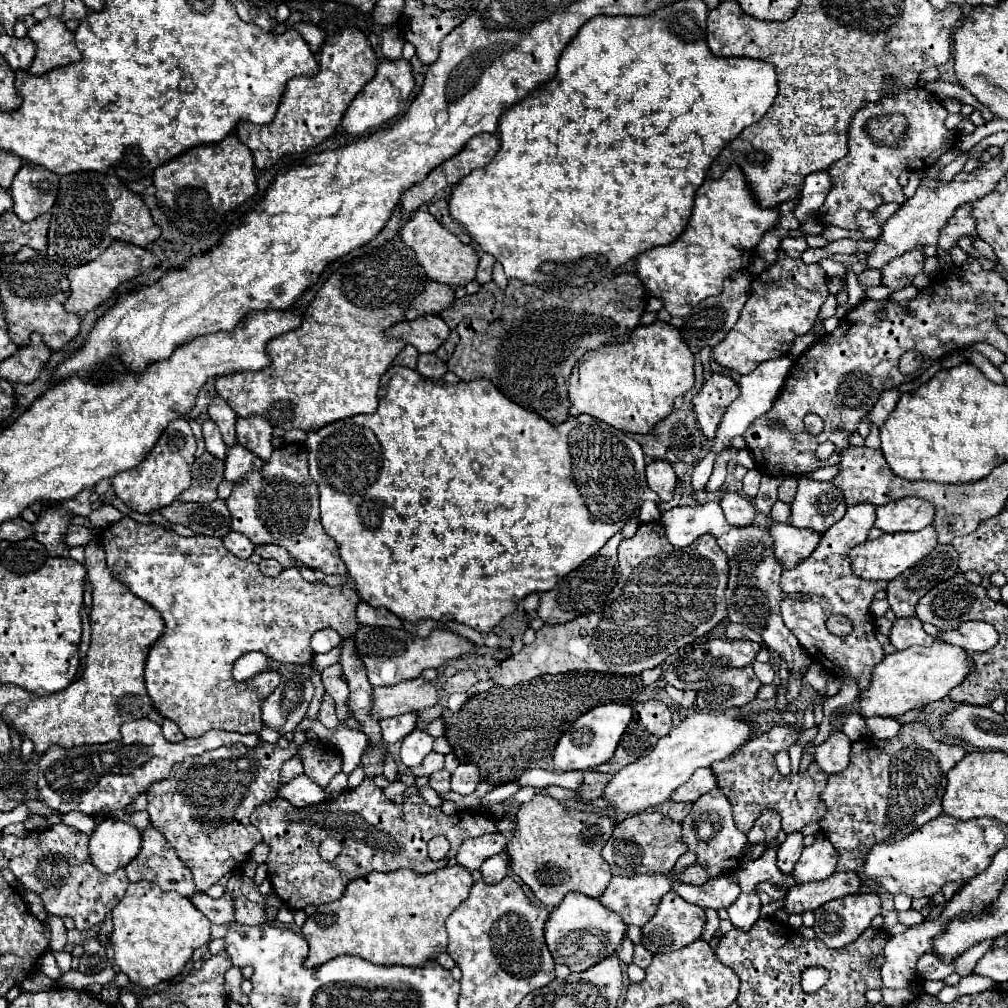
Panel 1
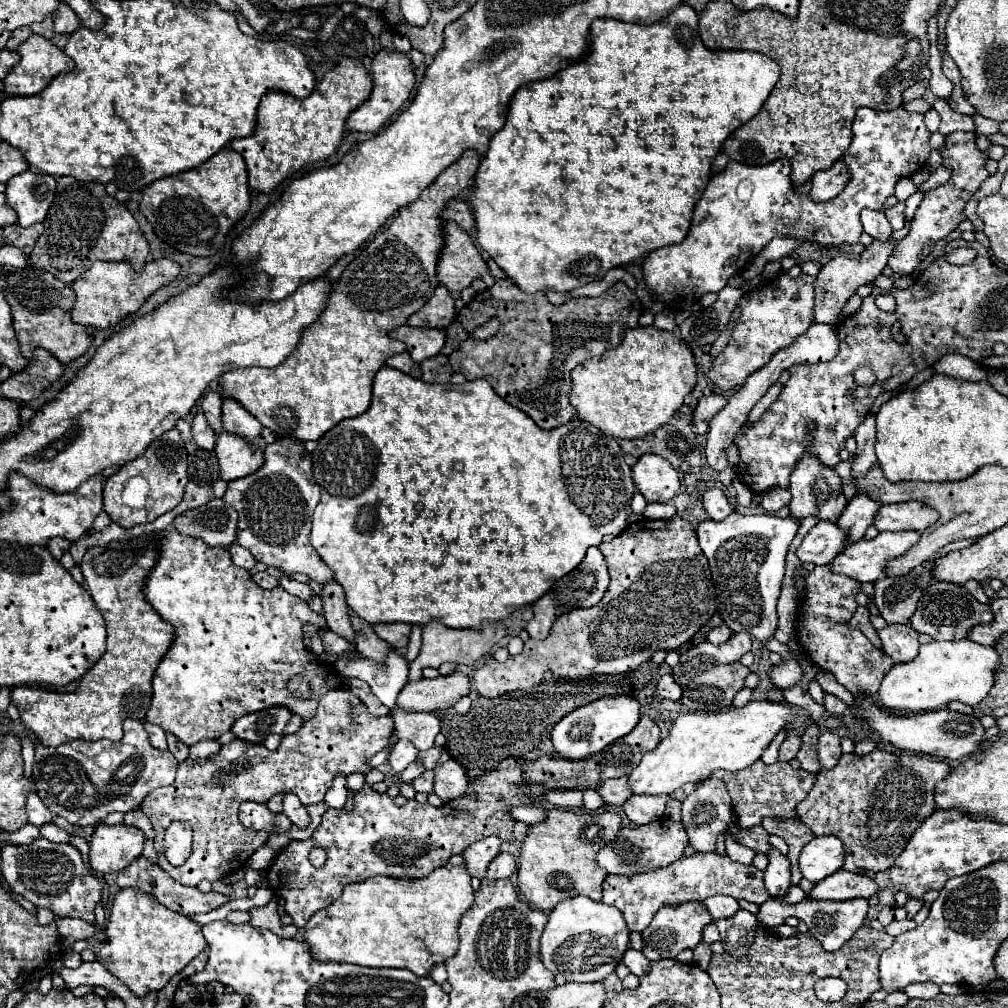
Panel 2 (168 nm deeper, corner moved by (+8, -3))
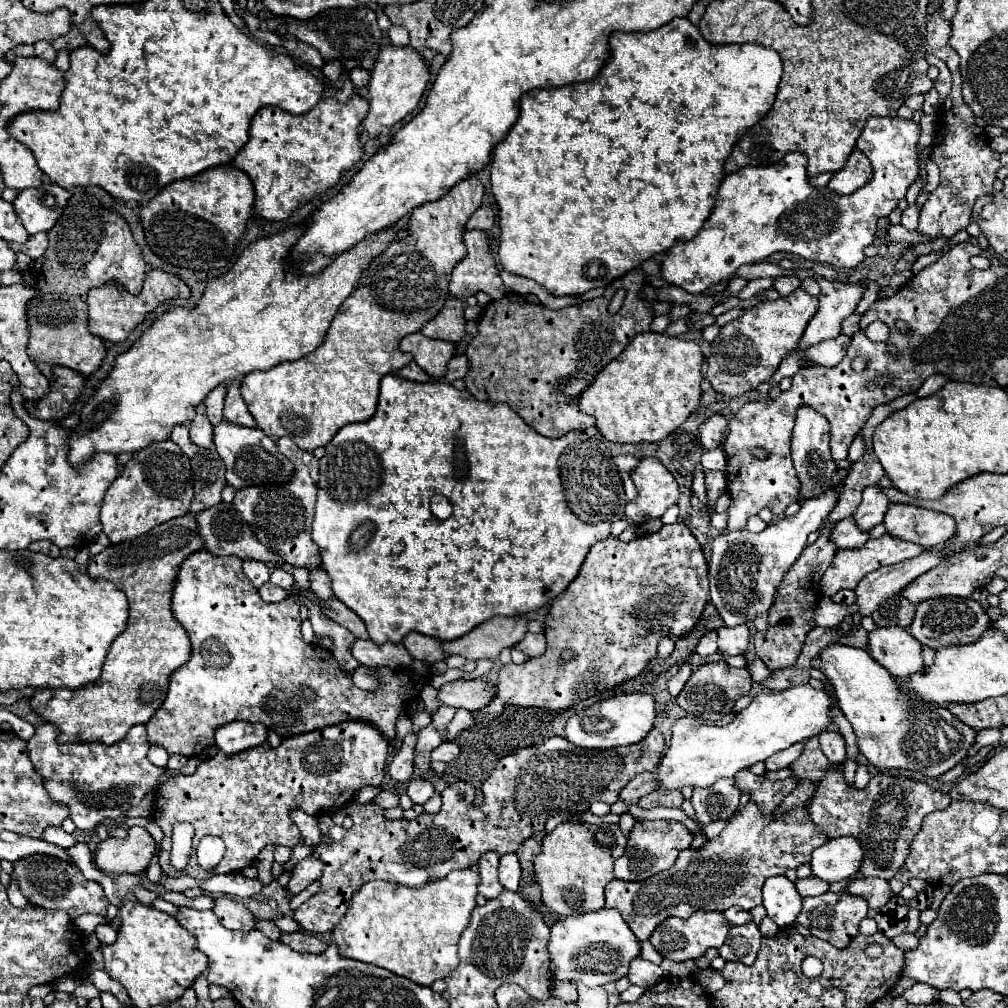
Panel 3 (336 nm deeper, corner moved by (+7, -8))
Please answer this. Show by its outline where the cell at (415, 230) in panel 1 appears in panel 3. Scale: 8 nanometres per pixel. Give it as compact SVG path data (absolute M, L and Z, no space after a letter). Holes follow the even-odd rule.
M466 231L464 243L468 247L468 255L452 271L450 293L454 297L470 297L484 291L492 299L502 299L506 289L490 249L490 235L486 231Z

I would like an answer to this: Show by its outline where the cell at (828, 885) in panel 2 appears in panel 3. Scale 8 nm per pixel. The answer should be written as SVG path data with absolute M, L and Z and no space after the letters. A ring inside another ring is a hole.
M864 877L864 879L856 879L850 881L850 885L846 887L846 893L852 895L860 895L870 903L870 909L880 909L884 907L896 893L890 889L886 879L876 879L876 877Z

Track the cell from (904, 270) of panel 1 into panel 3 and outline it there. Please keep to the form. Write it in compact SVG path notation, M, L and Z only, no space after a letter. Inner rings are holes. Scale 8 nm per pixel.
M942 7L928 17L926 31L928 31L926 51L936 55L938 59L942 59L952 73L952 91L938 109L940 123L938 123L938 131L936 131L936 137L932 143L932 151L930 151L930 159L940 169L940 185L936 187L934 193L928 195L928 201L920 211L920 225L918 225L920 233L926 233L928 237L938 239L938 237L952 237L958 231L968 227L974 201L980 195L986 195L992 191L996 171L1002 167L1002 163L1000 163L1000 153L990 149L986 133L982 131L982 127L976 125L974 113L962 99L960 57L948 43L952 25L950 25L950 21L946 21L942 17Z

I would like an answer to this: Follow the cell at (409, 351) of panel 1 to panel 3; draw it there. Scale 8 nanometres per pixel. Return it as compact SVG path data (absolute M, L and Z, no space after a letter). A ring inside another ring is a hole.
M414 361L408 363L406 367L402 367L402 369L398 371L398 375L404 377L404 379L410 379L410 381L418 381L418 383L426 383L426 381L430 381L430 375L428 375L426 371L422 371Z

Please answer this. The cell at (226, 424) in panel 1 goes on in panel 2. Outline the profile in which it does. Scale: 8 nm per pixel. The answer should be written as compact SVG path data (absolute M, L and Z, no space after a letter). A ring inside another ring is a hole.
M207 392L201 400L201 410L209 422L209 426L215 430L215 434L219 436L223 432L223 426L221 426L221 396L217 392Z

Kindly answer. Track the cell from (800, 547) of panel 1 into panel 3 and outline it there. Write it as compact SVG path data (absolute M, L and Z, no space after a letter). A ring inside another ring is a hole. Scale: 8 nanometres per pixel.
M846 517L842 519L836 527L834 527L834 541L836 541L836 547L842 549L852 549L852 547L862 547L866 541L870 539L868 531L860 529L854 521L854 517Z

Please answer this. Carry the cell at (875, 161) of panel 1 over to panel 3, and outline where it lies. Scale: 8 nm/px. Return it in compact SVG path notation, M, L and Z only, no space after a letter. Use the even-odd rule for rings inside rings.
M870 117L862 135L874 139L874 177L850 195L832 193L828 187L814 187L806 173L806 155L790 153L776 165L768 167L746 167L732 175L726 175L712 215L706 219L698 235L686 243L676 243L662 261L662 277L686 289L688 293L700 295L718 281L736 273L744 263L760 263L768 255L784 251L796 253L802 259L816 263L830 263L834 269L856 269L866 259L864 249L876 239L876 223L880 217L888 217L896 209L898 201L906 195L910 183L918 177L920 167L916 159L916 141L920 137L920 127L914 121L904 121L900 117Z

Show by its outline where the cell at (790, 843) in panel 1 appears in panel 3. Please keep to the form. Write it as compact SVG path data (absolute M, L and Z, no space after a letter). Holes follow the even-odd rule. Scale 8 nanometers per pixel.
M778 875L770 877L762 891L768 917L782 929L792 925L802 909L802 895L796 891L796 885L786 877Z

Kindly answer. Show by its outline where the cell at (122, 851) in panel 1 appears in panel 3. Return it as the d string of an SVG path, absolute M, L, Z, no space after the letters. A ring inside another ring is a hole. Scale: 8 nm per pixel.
M132 827L128 829L128 835L124 839L108 837L98 843L94 861L96 867L108 875L140 875L148 869L152 857L154 857L156 841L144 827Z

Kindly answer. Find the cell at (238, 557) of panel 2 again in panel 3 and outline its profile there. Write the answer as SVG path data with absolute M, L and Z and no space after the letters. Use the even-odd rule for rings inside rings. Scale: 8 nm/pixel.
M244 561L244 573L254 587L262 587L270 579L270 567L258 561Z

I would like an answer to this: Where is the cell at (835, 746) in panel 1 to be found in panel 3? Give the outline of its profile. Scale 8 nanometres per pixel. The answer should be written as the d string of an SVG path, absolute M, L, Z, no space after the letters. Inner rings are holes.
M826 731L826 733L820 733L818 739L820 739L824 755L832 763L842 763L846 759L846 743L844 743L842 733L838 733L838 731Z

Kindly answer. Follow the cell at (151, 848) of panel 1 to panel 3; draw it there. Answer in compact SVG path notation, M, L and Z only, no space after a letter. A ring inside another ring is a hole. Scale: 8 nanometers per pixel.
M222 897L222 899L216 899L216 905L212 909L220 923L226 927L226 929L234 929L234 931L252 931L256 929L256 917L248 911L248 907L236 899L228 899L228 897Z

